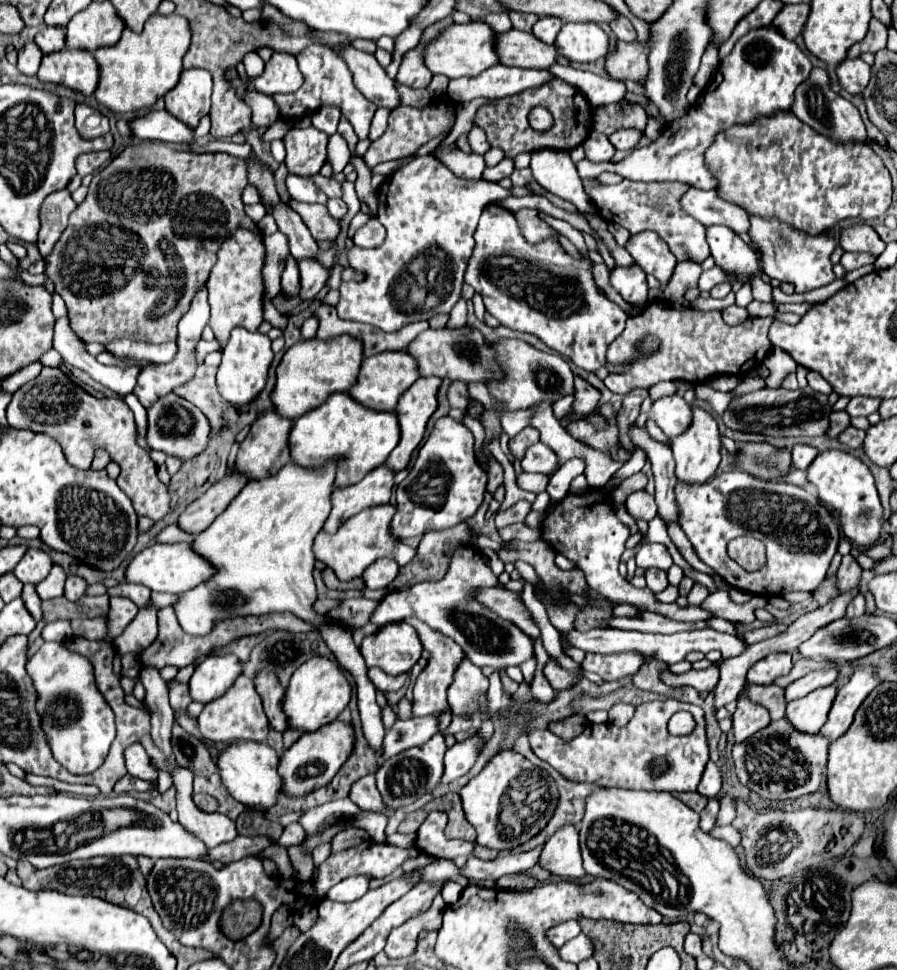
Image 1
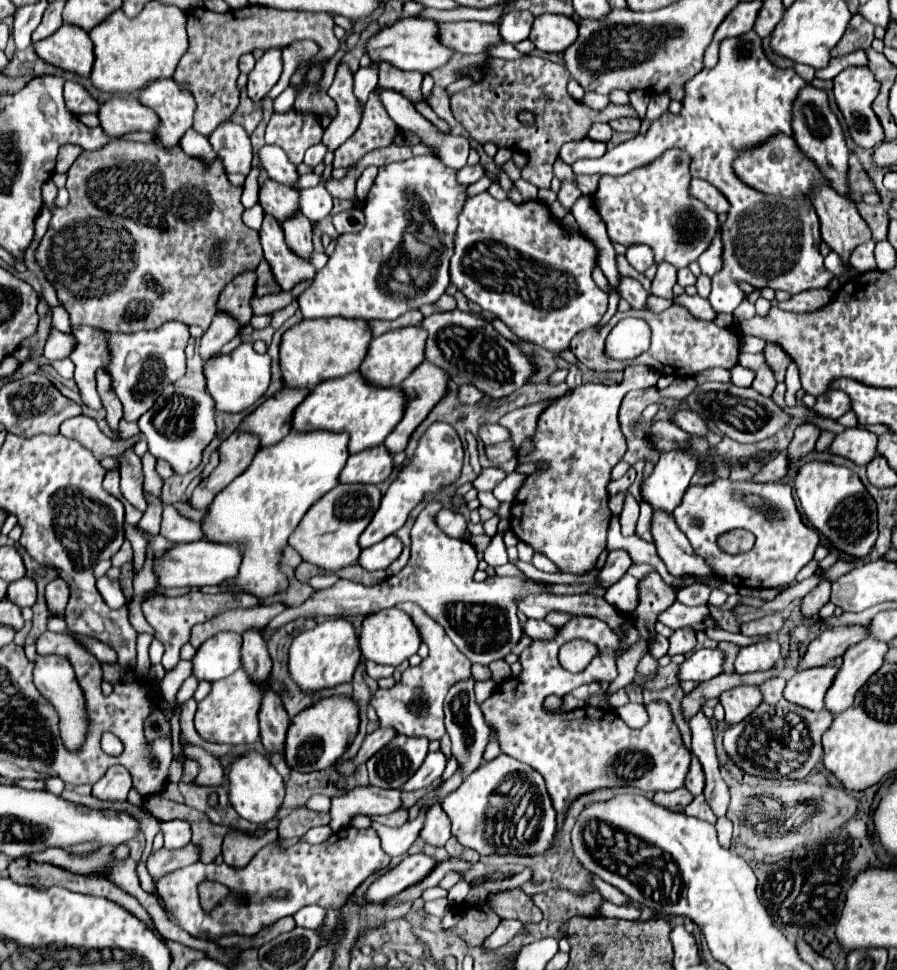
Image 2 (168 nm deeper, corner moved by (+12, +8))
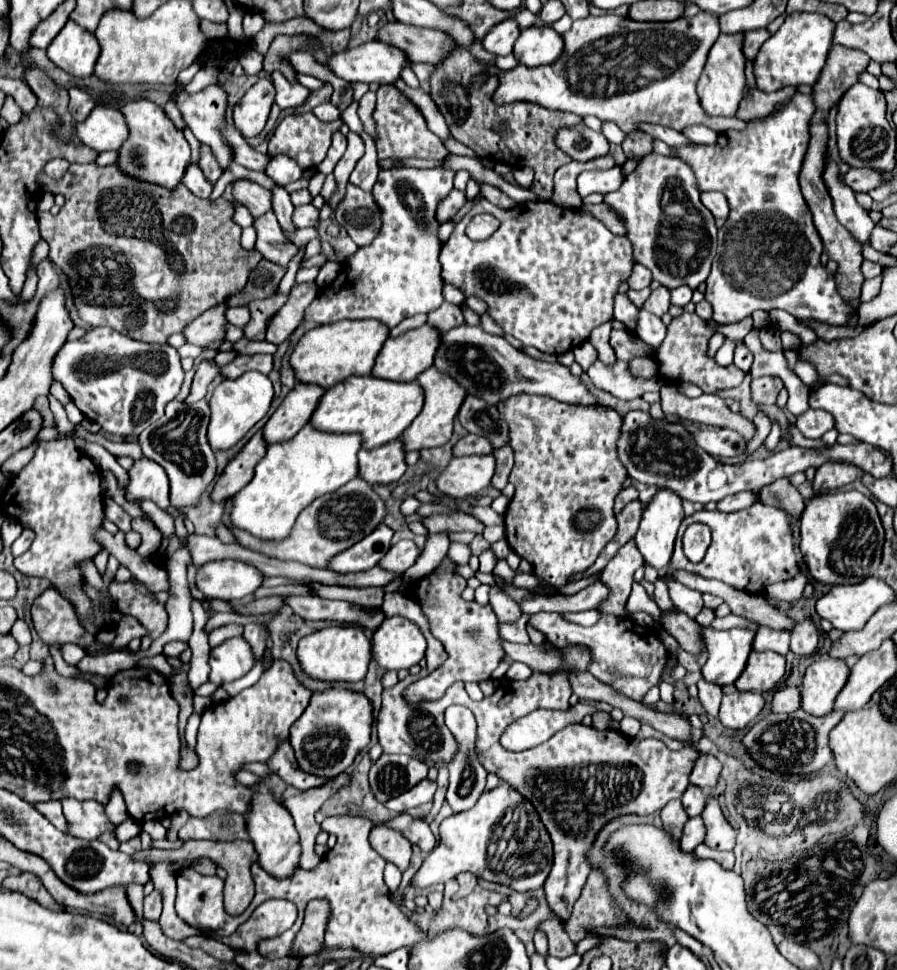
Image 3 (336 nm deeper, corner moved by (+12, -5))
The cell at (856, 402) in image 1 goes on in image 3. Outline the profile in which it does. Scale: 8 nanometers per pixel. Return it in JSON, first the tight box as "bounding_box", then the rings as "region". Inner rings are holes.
{"bounding_box":[796,410,834,438],"region":[[[806,410],[804,414],[798,416],[796,428],[806,436],[806,438],[822,438],[824,432],[834,428],[834,416],[826,410]]]}

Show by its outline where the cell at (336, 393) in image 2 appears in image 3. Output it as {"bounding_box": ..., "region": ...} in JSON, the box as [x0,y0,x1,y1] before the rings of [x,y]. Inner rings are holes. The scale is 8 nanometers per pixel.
{"bounding_box":[310,376,422,450],"region":[[[350,376],[324,392],[310,418],[310,426],[332,434],[360,434],[362,448],[372,450],[400,438],[400,434],[422,412],[422,402],[422,388],[416,382],[388,382],[374,376]]]}

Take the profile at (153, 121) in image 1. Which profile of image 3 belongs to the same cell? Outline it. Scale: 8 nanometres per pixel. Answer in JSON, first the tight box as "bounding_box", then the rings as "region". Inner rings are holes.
{"bounding_box":[76,106,128,152],"region":[[[96,106],[84,122],[76,124],[76,132],[80,140],[96,152],[120,150],[128,138],[128,124],[118,108]]]}

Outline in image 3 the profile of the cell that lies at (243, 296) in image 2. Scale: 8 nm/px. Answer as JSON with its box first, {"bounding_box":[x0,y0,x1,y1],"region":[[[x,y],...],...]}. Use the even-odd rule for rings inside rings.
{"bounding_box":[184,304,226,346],"region":[[[216,304],[206,310],[200,318],[186,326],[184,336],[194,346],[210,346],[216,340],[226,338],[226,304]]]}

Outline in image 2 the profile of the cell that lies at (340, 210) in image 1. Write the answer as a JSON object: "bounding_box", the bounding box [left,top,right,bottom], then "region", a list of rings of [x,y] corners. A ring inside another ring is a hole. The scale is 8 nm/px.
{"bounding_box":[300,185,332,223],"region":[[[316,185],[312,189],[300,191],[300,211],[312,221],[318,223],[320,219],[328,217],[332,211],[332,197],[324,185]]]}

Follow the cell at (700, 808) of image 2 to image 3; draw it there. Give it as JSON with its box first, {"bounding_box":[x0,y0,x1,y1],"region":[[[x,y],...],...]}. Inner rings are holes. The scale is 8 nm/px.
{"bounding_box":[680,816,706,852],"region":[[[700,816],[690,818],[690,820],[686,822],[684,832],[682,832],[682,838],[680,838],[680,846],[682,846],[682,850],[688,850],[688,852],[694,850],[698,844],[704,842],[704,834],[706,834],[706,830],[704,830],[704,822],[702,822],[702,818],[700,818]]]}

